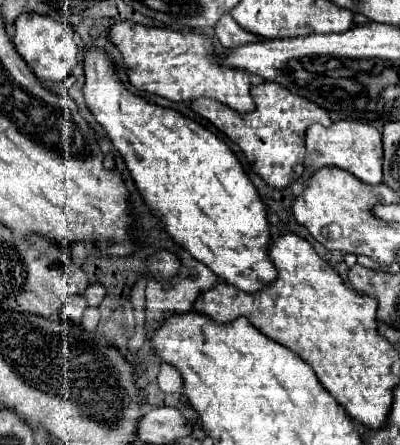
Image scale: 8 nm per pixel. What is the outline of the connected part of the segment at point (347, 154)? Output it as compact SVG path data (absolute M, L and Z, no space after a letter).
M341 120L331 124L329 128L321 124L313 124L307 130L307 156L305 156L305 168L309 174L315 174L317 170L325 166L337 166L341 170L351 172L355 178L359 178L365 184L377 186L383 180L383 146L381 146L381 132L369 124L359 124L351 120Z

